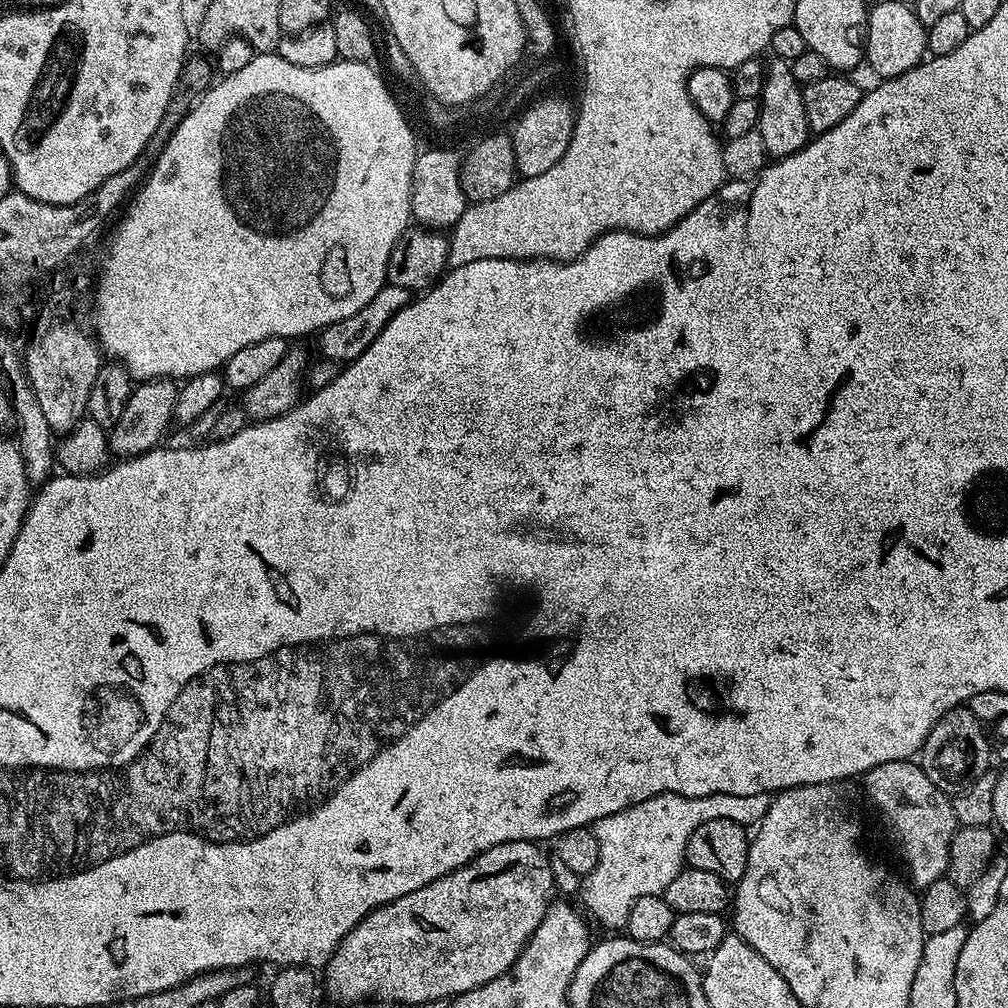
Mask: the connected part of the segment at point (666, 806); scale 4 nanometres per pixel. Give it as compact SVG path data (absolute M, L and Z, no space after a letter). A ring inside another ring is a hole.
M663 792L654 798L646 798L646 802L631 804L626 810L618 814L610 814L606 818L597 820L591 825L592 833L598 838L598 866L590 870L588 876L583 877L580 888L579 903L586 909L587 915L593 921L597 920L604 928L624 930L628 926L628 915L633 900L647 896L659 896L678 878L678 874L686 866L684 851L686 842L702 822L714 822L714 818L730 818L734 822L745 826L755 826L768 809L769 793L754 794L753 796L739 796L738 794L710 794L702 798L679 796L673 792Z

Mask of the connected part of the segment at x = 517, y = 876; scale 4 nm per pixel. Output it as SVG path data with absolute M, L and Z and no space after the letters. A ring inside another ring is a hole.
M515 840L514 842L502 842L498 846L490 846L490 850L478 854L470 863L463 864L460 868L455 868L450 874L422 886L422 890L414 890L414 894L402 894L402 898L394 898L394 902L381 904L379 908L366 914L366 918L362 918L362 922L358 922L358 926L354 926L354 930L350 930L350 934L346 934L346 938L342 938L338 950L329 958L328 963L322 969L323 991L325 988L340 1004L356 1004L359 1000L389 1000L392 1004L427 1006L435 1000L447 1001L449 998L455 998L475 988L486 986L486 982L490 982L506 970L510 970L510 966L520 957L522 950L528 944L528 939L534 934L534 930L538 930L549 903L553 899L553 861L550 856L550 861L548 861L547 854L540 848L543 847L539 843L530 840Z

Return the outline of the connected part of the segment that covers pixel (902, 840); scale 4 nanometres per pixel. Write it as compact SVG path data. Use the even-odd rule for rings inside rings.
M912 758L882 762L863 773L863 780L865 794L880 811L880 816L908 867L907 879L920 890L945 879L950 862L950 842L958 827L949 793L934 786L934 782L930 782L928 775Z

